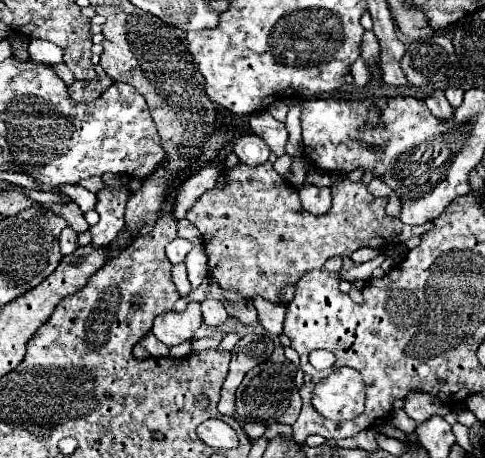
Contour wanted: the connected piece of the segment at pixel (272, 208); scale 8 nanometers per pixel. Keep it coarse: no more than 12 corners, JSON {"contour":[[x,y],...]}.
{"contour":[[238,163],[188,209],[208,271],[246,299],[362,247],[422,237],[342,177],[312,215]]}

